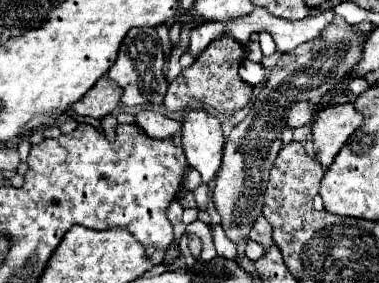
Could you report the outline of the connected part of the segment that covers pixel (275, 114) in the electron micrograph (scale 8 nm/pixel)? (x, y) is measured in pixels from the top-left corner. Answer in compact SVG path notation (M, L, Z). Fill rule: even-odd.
M337 16L319 38L305 42L291 54L283 54L267 80L255 86L255 98L251 100L247 118L231 130L225 142L223 164L213 188L213 204L221 214L221 226L231 242L239 244L241 240L247 240L251 224L261 214L269 170L281 150L281 132L287 126L285 116L289 106L299 100L315 100L317 92L319 96L327 94L335 88L335 82L359 62L359 46L363 46L363 38L351 38L347 30L351 30L351 26Z

